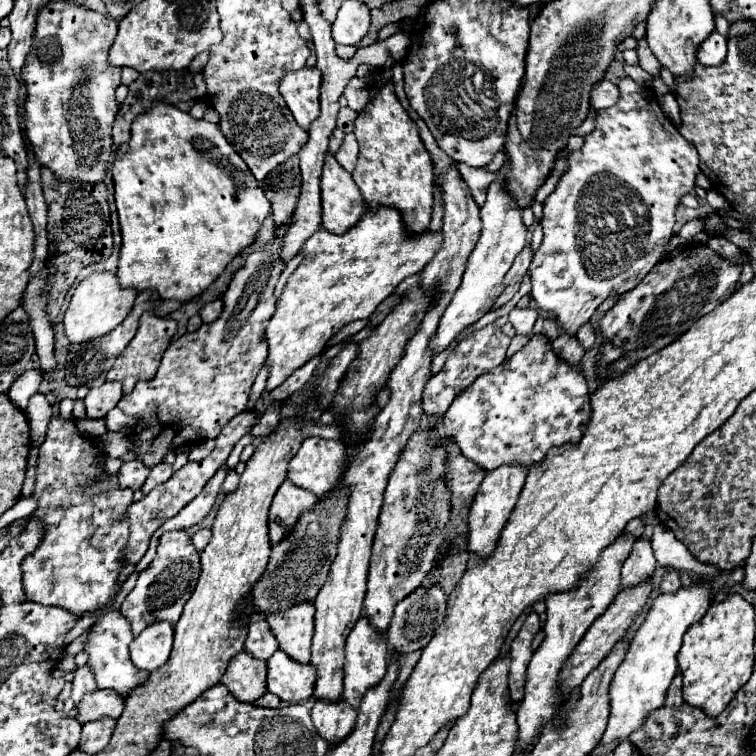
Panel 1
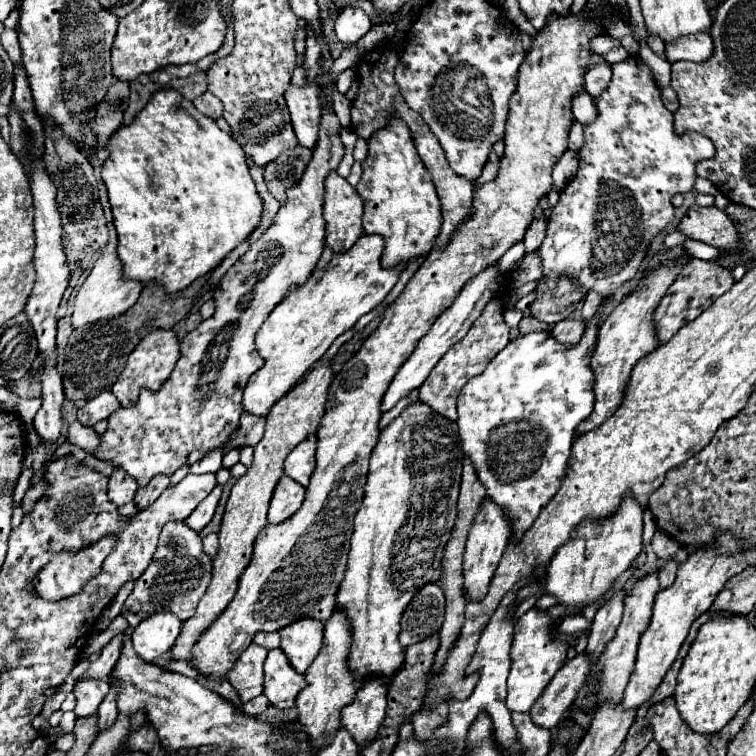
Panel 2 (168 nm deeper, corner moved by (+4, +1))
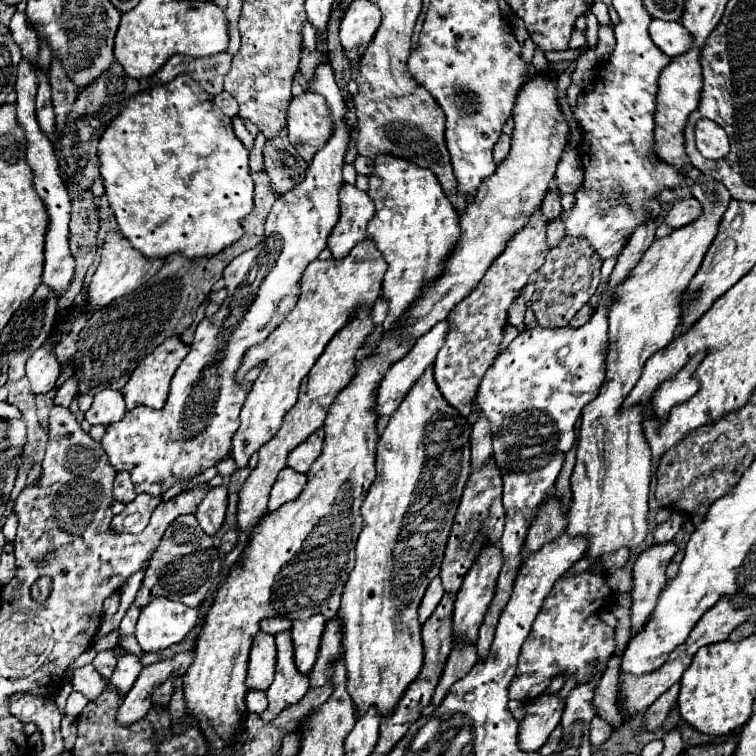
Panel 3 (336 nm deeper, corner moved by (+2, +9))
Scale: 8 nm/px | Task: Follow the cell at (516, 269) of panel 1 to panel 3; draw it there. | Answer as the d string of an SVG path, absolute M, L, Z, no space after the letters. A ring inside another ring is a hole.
M552 189L546 193L544 197L544 203L542 203L542 213L546 215L548 221L556 219L560 213L562 213L562 205L560 205L560 191L558 189Z

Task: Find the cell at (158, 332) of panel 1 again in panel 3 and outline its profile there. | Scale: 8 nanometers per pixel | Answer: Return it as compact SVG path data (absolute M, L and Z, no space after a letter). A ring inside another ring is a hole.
M170 337L152 355L148 355L136 367L136 371L130 375L130 381L122 389L128 411L132 411L138 405L146 405L146 407L152 407L152 409L162 409L164 403L166 403L166 397L168 397L168 391L170 391L170 381L172 381L178 365L182 363L182 359L188 355L188 351L190 351L190 347L186 343L182 343L178 337Z

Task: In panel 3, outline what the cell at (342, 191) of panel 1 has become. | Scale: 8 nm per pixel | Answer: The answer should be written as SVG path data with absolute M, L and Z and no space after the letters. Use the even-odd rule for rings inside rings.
M344 183L340 189L340 219L328 237L328 249L334 259L344 259L358 241L366 239L366 227L372 217L374 201L370 195Z

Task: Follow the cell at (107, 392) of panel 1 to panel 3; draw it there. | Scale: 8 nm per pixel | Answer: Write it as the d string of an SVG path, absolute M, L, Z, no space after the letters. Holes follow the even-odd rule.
M102 391L94 397L92 407L86 411L86 421L90 425L110 425L126 415L126 403L120 391Z

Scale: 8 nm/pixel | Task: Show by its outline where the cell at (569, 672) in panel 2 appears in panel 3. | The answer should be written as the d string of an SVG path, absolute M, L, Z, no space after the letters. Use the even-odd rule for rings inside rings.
M540 695L532 699L526 707L526 717L520 721L518 727L520 749L526 753L540 751L554 727L560 723L562 711L564 707L558 695Z

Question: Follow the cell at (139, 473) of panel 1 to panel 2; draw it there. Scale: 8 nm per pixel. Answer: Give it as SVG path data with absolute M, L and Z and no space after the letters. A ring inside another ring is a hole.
M116 469L116 471L110 475L110 481L108 481L108 499L110 499L114 505L130 503L130 501L134 501L136 489L138 489L136 479L132 479L126 471Z

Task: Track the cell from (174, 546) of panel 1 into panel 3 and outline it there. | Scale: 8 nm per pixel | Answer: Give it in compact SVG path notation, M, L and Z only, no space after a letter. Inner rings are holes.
M180 515L164 533L156 553L152 555L150 567L146 569L142 587L136 595L136 605L142 609L154 597L166 597L180 601L188 607L198 607L206 593L214 587L220 573L220 557L214 541L202 531L194 515Z

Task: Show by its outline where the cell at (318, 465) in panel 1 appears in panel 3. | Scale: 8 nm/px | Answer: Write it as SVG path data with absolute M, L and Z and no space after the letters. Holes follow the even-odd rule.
M318 429L288 455L288 465L300 473L306 473L310 465L320 457L322 447L324 447L324 429Z

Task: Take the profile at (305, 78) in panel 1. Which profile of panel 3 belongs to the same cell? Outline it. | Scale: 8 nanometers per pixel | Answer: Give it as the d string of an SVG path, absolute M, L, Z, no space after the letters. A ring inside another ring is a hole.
M302 93L288 107L288 137L306 163L320 151L334 131L326 99L318 93Z

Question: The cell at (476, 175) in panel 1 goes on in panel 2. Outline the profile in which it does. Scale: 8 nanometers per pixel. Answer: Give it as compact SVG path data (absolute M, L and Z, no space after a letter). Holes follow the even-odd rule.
M490 153L490 159L488 159L488 163L484 165L484 171L482 171L480 179L476 179L476 183L474 183L474 185L482 185L482 183L488 183L488 181L492 181L492 179L496 177L496 173L498 173L498 157L496 157L494 153Z

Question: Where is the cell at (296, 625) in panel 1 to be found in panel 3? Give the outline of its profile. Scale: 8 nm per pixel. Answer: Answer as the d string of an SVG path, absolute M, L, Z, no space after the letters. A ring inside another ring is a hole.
M314 615L306 621L294 621L294 627L292 627L294 659L302 675L308 675L312 671L312 665L318 657L320 635L324 631L324 625L326 625L326 619L322 615Z

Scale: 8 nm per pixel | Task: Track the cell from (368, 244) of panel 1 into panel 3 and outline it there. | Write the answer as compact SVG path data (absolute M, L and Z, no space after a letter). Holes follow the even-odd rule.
M362 241L358 243L350 255L346 259L328 259L328 261L312 261L302 279L300 279L300 297L294 305L294 309L286 315L286 319L266 337L266 341L254 345L252 349L246 351L242 365L240 365L240 377L246 375L250 369L254 369L258 363L264 363L256 380L252 383L248 392L246 401L240 413L240 426L238 431L232 438L232 457L236 461L236 467L248 467L248 461L252 457L252 453L256 453L264 443L268 443L280 429L280 423L286 415L286 411L292 409L292 405L296 403L298 397L298 387L302 383L302 379L308 375L308 371L312 369L312 365L316 363L316 359L322 355L324 347L328 345L328 341L348 323L350 313L360 307L362 303L366 303L366 307L374 305L376 299L380 297L380 289L382 289L382 277L386 273L386 261L382 259L380 251L374 247L372 241Z

